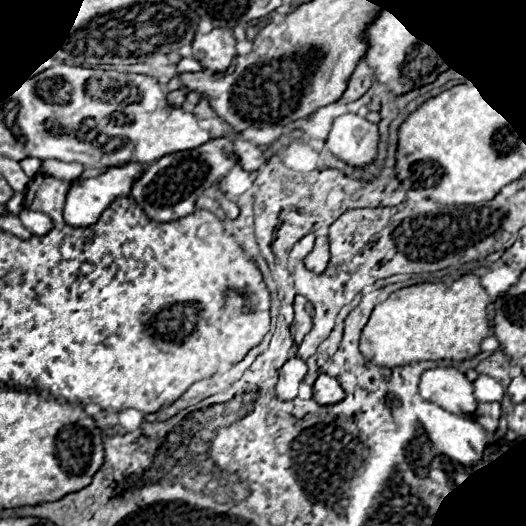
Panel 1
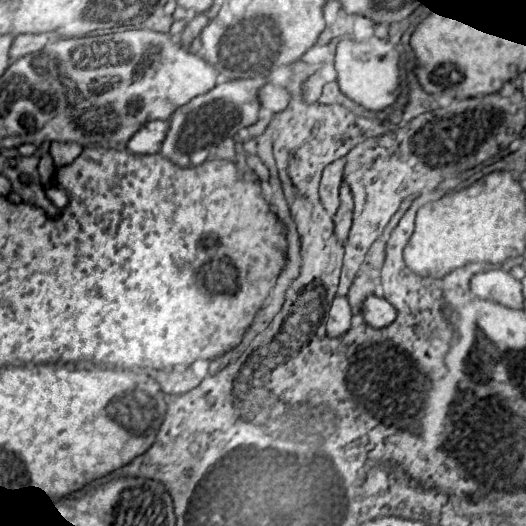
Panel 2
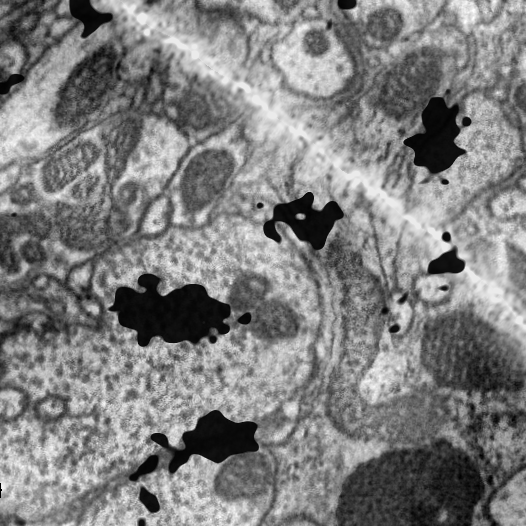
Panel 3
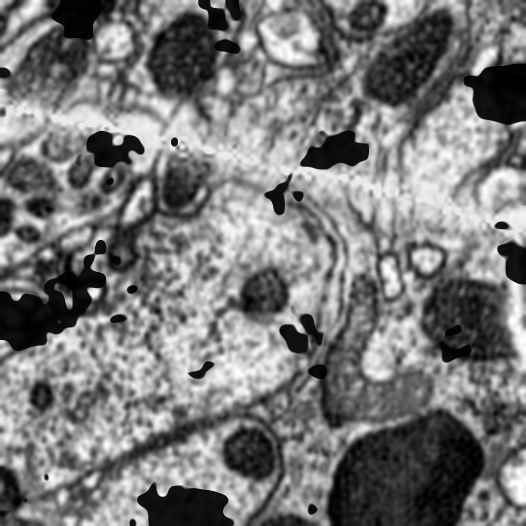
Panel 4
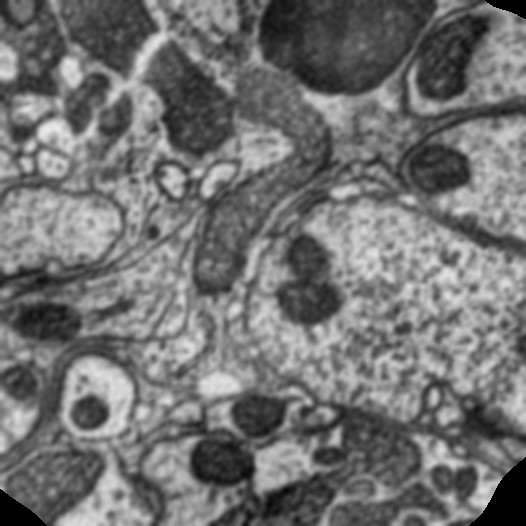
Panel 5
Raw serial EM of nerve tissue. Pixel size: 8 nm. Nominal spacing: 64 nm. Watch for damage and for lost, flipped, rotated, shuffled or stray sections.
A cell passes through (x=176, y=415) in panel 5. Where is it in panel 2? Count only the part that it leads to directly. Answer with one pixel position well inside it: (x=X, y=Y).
(x=274, y=100)

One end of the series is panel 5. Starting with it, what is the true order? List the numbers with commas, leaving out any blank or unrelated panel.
5, 3, 2, 4, 1

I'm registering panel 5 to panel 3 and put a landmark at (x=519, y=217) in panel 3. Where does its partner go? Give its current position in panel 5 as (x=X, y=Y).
(x=54, y=149)

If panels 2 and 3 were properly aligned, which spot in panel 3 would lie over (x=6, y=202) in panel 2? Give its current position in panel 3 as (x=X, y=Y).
(x=47, y=336)

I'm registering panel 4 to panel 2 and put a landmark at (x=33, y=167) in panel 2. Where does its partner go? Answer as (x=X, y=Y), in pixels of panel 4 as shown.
(x=52, y=272)

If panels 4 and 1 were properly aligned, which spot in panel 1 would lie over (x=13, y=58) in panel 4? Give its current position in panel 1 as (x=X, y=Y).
(x=121, y=0)

